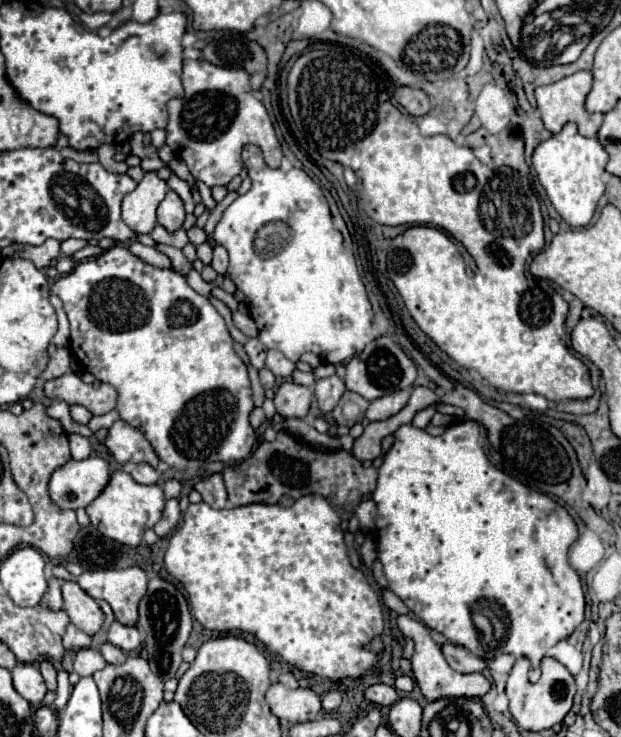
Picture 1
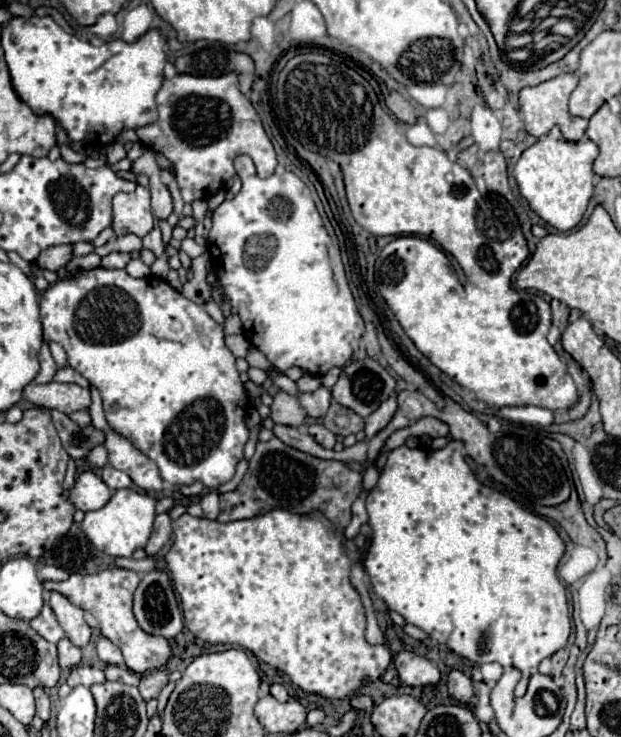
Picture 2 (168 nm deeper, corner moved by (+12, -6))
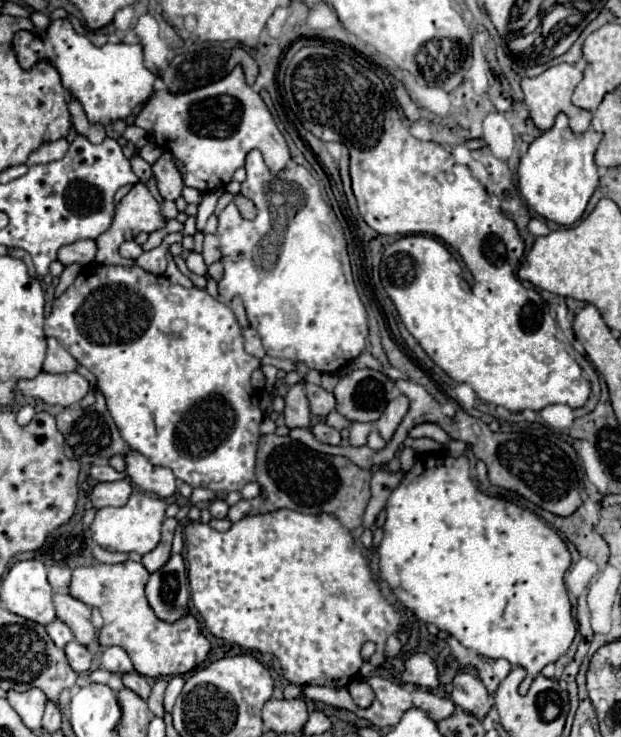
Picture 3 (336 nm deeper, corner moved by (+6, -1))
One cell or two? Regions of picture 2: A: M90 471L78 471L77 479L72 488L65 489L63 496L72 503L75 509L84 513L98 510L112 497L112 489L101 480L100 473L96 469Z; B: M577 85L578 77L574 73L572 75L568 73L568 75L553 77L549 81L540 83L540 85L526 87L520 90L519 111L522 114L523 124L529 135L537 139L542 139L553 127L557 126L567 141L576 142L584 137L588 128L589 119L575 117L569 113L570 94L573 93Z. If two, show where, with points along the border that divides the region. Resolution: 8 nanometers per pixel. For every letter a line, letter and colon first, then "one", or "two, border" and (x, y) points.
A: one
B: one

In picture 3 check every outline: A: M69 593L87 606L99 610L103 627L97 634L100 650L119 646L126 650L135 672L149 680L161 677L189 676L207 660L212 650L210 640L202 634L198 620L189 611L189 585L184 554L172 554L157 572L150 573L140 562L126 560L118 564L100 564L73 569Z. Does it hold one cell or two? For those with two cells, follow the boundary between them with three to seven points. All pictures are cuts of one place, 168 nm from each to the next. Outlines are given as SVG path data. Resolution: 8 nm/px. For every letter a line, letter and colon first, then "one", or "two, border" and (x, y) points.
A: two, border (151, 573), (144, 592), (154, 614), (166, 622), (172, 622), (188, 611)

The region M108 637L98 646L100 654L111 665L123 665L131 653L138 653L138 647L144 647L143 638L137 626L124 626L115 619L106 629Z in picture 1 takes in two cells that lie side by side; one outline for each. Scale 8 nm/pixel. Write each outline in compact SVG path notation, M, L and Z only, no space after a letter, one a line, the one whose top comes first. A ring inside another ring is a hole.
M112 619L112 624L106 629L108 637L105 637L107 643L112 643L125 651L127 654L138 653L138 647L144 647L143 638L138 631L137 626L124 626L115 619Z
M106 640L102 641L103 645L98 646L100 654L103 655L104 659L111 665L123 665L127 661L127 654L125 651L121 651L120 648L112 646L112 643L107 643Z

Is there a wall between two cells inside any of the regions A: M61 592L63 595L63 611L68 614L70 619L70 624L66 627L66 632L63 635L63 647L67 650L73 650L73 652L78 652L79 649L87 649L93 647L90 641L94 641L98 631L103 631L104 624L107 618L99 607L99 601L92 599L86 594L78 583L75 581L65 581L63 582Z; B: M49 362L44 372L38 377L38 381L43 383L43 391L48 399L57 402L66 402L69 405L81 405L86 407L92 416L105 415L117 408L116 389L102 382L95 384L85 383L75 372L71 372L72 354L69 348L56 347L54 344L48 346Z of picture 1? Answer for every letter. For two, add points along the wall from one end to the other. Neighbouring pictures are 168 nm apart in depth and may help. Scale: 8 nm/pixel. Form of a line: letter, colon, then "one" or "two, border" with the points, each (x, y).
A: two, border (71, 623), (82, 630), (93, 637)
B: two, border (70, 372), (65, 372), (60, 376), (49, 378), (42, 382)

